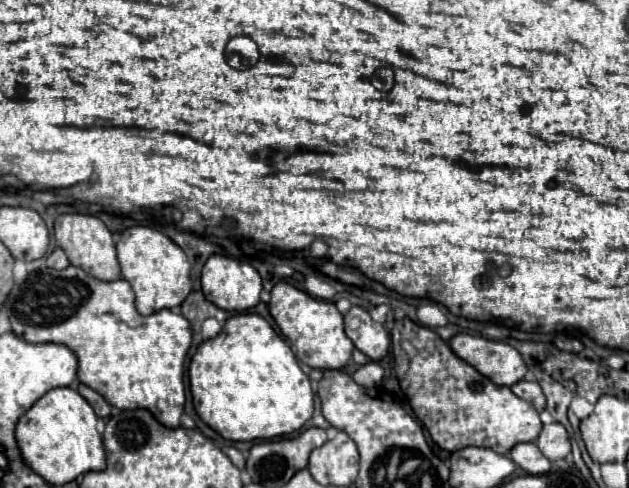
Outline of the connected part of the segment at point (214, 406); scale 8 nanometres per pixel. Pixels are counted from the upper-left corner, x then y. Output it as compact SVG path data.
M257 313L233 315L223 331L203 341L189 363L197 415L227 441L291 435L313 415L313 389L291 347Z

